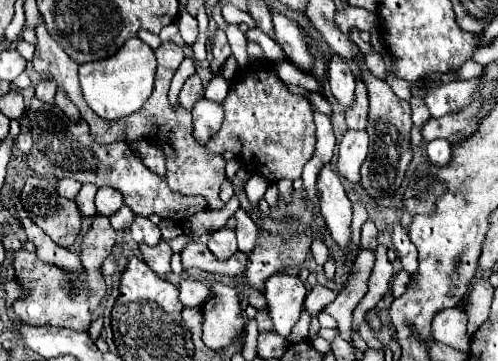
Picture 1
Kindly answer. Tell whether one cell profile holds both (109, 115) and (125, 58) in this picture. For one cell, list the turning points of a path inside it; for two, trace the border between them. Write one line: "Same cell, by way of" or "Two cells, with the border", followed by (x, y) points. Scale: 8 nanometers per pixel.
Same cell, by way of (109, 86)

